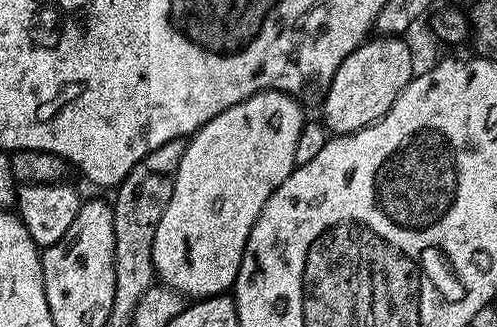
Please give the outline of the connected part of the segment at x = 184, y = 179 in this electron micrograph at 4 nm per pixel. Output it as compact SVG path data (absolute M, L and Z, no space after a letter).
M271 90L257 92L249 100L243 100L234 106L230 106L230 110L226 110L215 116L210 122L206 122L199 132L195 133L194 138L187 141L184 155L180 157L180 163L176 165L174 179L172 180L172 197L158 222L152 243L152 264L156 268L157 277L168 287L176 289L177 292L183 292L185 297L206 300L209 296L227 293L235 285L236 275L240 273L240 263L244 257L244 247L248 241L248 235L262 210L262 206L266 206L266 202L274 194L274 190L278 186L282 186L282 182L286 182L286 178L291 174L293 168L297 167L294 150L300 132L306 123L306 117L304 117L303 110L300 109L300 103L301 101L297 97L289 96L287 92L273 92Z

